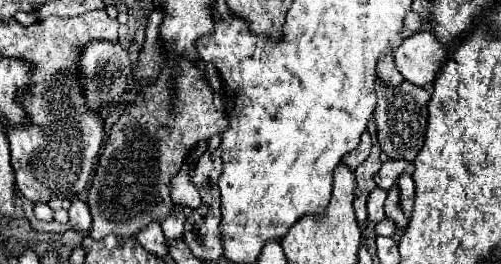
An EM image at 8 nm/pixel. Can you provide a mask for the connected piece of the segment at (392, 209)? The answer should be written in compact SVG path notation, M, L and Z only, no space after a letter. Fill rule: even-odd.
M397 185L393 189L387 191L387 201L385 201L385 213L387 213L387 219L391 219L399 231L403 231L407 227L407 217L405 213L401 211L401 203L399 203L399 189Z

